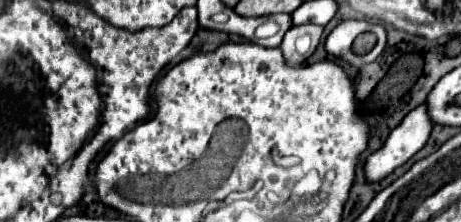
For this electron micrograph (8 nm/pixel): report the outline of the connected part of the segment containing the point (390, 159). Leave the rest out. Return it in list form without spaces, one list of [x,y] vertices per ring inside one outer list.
[[[425,105],[413,109],[399,127],[391,131],[385,145],[367,157],[365,175],[367,181],[381,181],[393,169],[407,163],[417,151],[421,151],[431,135],[433,121]]]

